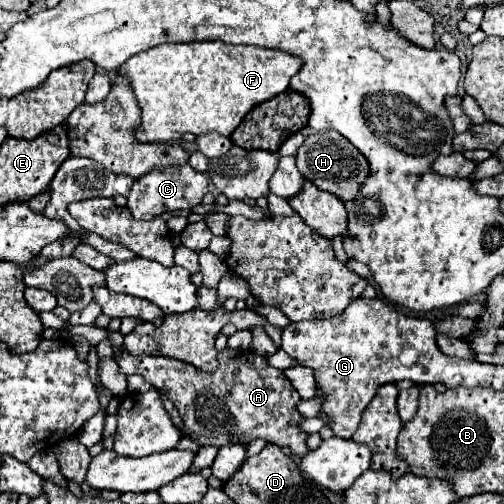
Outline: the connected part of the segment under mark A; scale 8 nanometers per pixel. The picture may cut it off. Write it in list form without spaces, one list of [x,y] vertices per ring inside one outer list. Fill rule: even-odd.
[[[122,348],[120,356],[114,356],[114,360],[122,374],[140,374],[162,392],[184,418],[182,434],[192,436],[202,446],[226,446],[264,438],[280,448],[290,448],[294,456],[304,456],[308,452],[308,434],[298,430],[298,422],[302,420],[296,410],[296,402],[300,400],[298,392],[284,378],[282,370],[272,368],[264,356],[252,350],[226,348],[218,352],[220,366],[210,374],[174,358],[132,356],[126,348]]]

